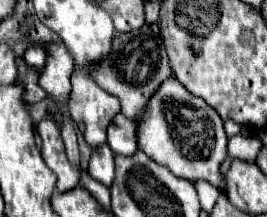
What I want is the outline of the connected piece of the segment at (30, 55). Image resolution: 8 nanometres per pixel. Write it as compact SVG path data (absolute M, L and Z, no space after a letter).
M31 46L31 48L25 52L23 60L27 62L29 68L41 70L43 64L45 64L45 48L43 48L43 46Z

